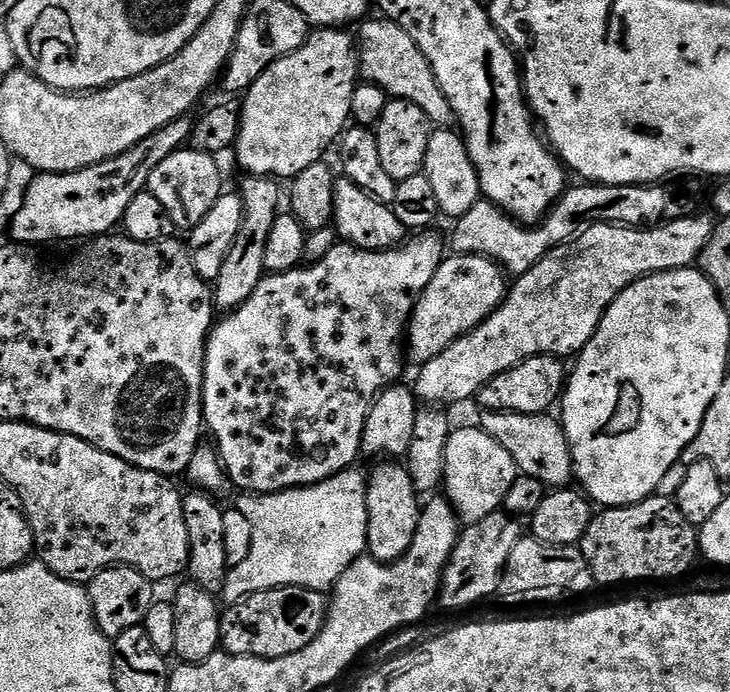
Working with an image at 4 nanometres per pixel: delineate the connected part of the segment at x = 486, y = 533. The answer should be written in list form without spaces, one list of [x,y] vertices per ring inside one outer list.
[[[501,510],[482,518],[482,522],[467,525],[461,531],[444,568],[444,575],[440,578],[439,607],[468,608],[471,604],[478,603],[483,596],[497,595],[510,550],[514,550],[514,546],[518,546],[522,539],[520,524],[517,517],[509,516]]]

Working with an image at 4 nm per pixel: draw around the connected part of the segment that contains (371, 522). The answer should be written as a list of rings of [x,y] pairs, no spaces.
[[[380,462],[367,477],[368,497],[368,551],[367,555],[382,564],[393,564],[401,560],[410,550],[414,542],[414,534],[418,530],[421,497],[416,491],[407,467],[400,462]]]

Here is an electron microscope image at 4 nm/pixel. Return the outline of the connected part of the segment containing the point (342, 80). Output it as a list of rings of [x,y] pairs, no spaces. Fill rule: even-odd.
[[[321,28],[313,31],[309,35],[307,42],[298,50],[294,50],[294,54],[286,54],[286,58],[282,58],[278,62],[274,62],[259,76],[257,80],[251,84],[247,92],[243,93],[242,100],[244,105],[239,105],[240,129],[236,134],[236,143],[234,145],[234,153],[236,152],[236,160],[245,168],[248,176],[266,176],[275,178],[280,182],[291,181],[292,177],[302,174],[302,170],[306,170],[306,166],[314,166],[321,163],[325,159],[324,151],[328,147],[333,147],[334,141],[343,133],[344,129],[349,127],[352,111],[350,110],[350,98],[354,94],[358,83],[358,48],[354,43],[354,36],[348,30],[337,30],[334,28]]]

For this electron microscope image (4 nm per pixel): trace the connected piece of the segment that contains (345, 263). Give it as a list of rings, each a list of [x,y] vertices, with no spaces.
[[[424,230],[416,236],[409,239],[407,242],[394,247],[388,248],[384,252],[368,252],[365,248],[354,248],[350,244],[343,242],[337,243],[336,247],[330,250],[330,254],[326,254],[326,258],[322,258],[317,264],[310,264],[307,266],[301,266],[291,272],[277,272],[275,274],[265,275],[264,281],[258,286],[258,290],[254,290],[254,294],[250,294],[250,298],[246,298],[246,302],[235,312],[227,313],[223,317],[224,321],[217,323],[212,329],[212,333],[208,335],[208,345],[206,346],[206,354],[204,355],[204,422],[203,427],[213,436],[211,439],[214,441],[214,447],[217,452],[220,453],[220,461],[224,467],[225,477],[236,488],[241,488],[239,491],[244,494],[263,494],[265,492],[284,492],[288,488],[305,488],[308,484],[317,484],[322,482],[326,478],[330,478],[334,474],[344,472],[346,469],[353,467],[357,463],[356,459],[361,459],[362,453],[360,451],[360,439],[362,438],[362,430],[364,429],[364,423],[366,418],[370,414],[372,404],[376,401],[377,396],[380,393],[386,391],[386,389],[392,387],[401,379],[400,371],[403,370],[404,364],[406,365],[405,357],[402,355],[402,337],[405,335],[408,327],[408,320],[412,316],[412,311],[416,309],[416,302],[419,300],[420,295],[426,290],[426,286],[434,278],[434,274],[438,270],[438,266],[446,258],[446,244],[439,240],[435,236],[435,231]]]

